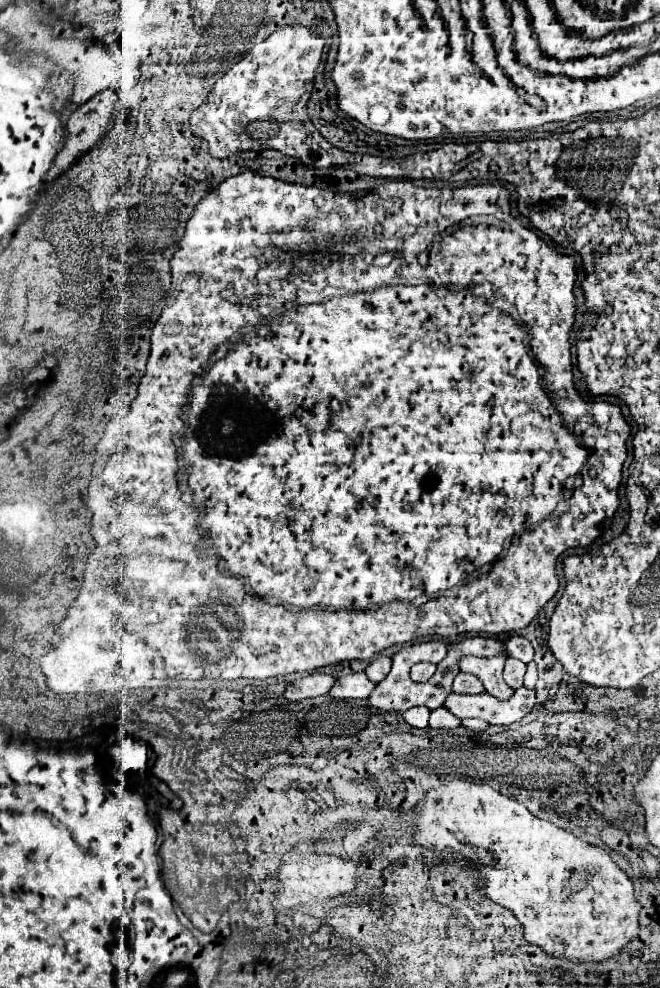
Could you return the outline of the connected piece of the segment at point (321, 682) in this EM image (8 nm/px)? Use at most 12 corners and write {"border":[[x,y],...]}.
{"border":[[309,674],[285,686],[291,702],[329,693],[335,678]]}

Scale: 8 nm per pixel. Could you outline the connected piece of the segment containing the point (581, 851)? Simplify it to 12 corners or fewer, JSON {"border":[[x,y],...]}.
{"border":[[487,784],[415,808],[415,844],[481,868],[547,954],[637,936],[611,856]]}

